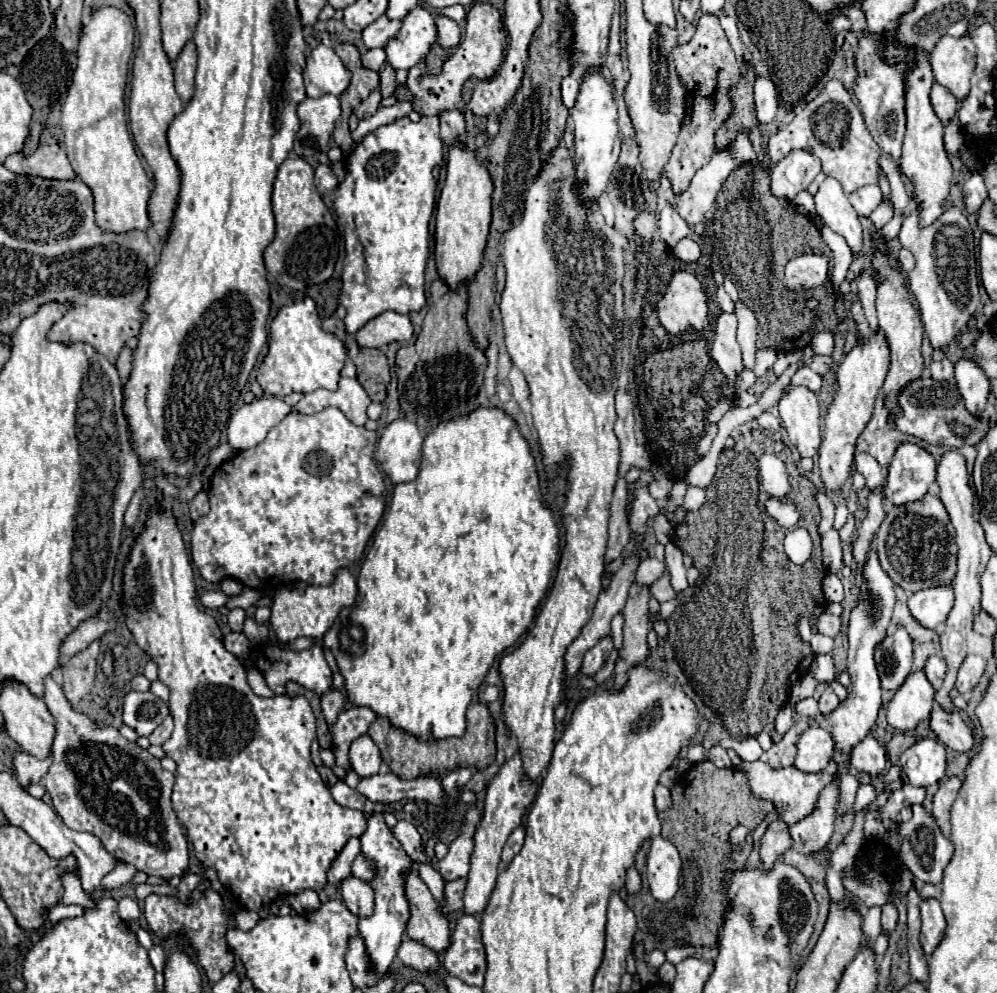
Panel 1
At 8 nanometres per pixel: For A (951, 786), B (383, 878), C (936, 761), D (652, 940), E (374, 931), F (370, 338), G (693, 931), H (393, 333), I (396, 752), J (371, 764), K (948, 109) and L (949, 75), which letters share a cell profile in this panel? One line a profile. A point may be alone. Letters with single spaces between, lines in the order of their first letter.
A
B E
C
D G
F H
I
J
K
L

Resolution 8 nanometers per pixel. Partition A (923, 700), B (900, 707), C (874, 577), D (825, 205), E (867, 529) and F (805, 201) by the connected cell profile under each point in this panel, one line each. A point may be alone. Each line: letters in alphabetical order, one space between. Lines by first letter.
A B
C
D
E
F

